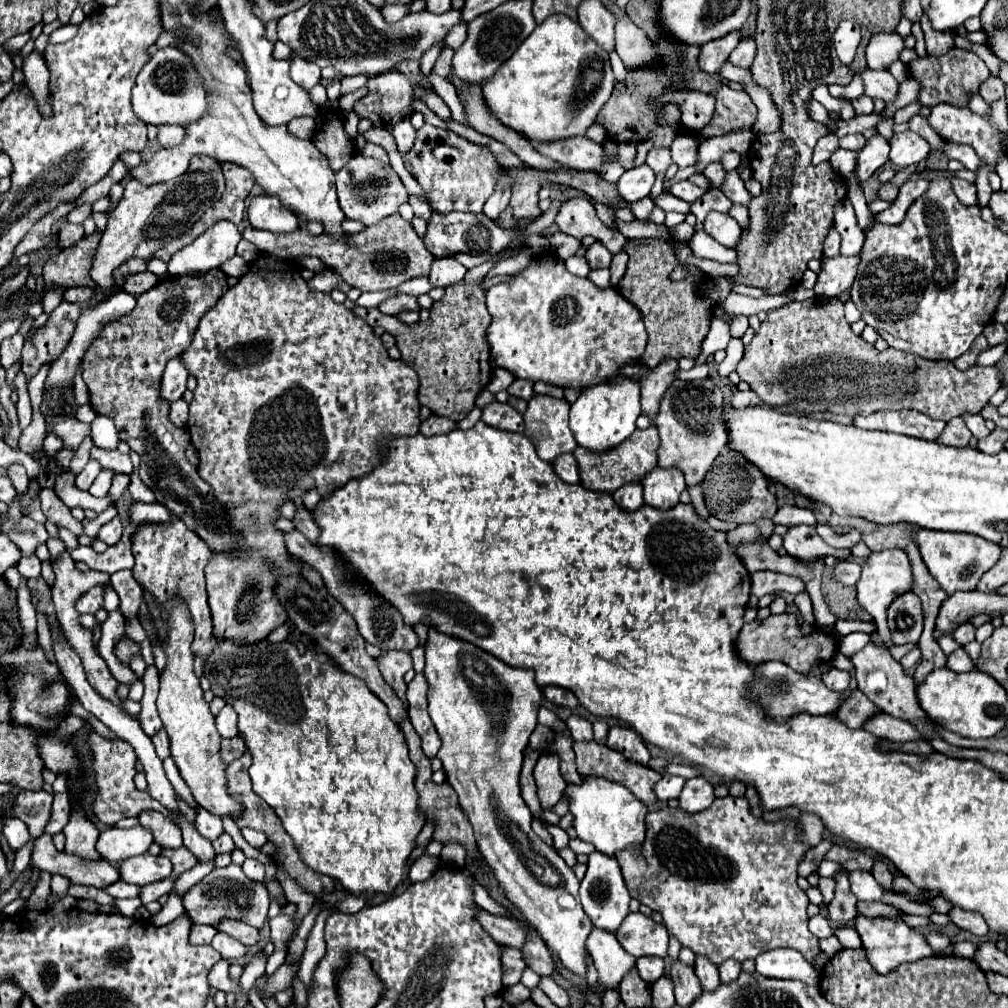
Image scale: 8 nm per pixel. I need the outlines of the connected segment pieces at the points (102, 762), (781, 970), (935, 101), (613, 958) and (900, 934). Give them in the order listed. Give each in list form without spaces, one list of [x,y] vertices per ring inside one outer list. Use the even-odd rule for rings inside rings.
[[[90,733],[90,747],[94,751],[94,771],[96,771],[96,785],[98,785],[98,797],[94,803],[94,813],[102,823],[114,825],[122,817],[138,817],[138,813],[144,809],[162,811],[168,819],[172,819],[172,815],[160,803],[150,799],[148,791],[138,791],[134,787],[136,755],[126,741],[120,741],[120,739],[108,741],[96,733]]]
[[[774,949],[756,957],[756,971],[776,979],[800,979],[808,985],[820,983],[820,973],[796,949]]]
[[[952,49],[946,55],[940,57],[916,57],[912,63],[908,63],[908,75],[920,83],[920,93],[918,93],[918,103],[922,107],[936,107],[940,103],[956,105],[956,107],[966,107],[970,101],[972,93],[978,93],[978,87],[984,79],[988,79],[990,71],[986,63],[968,49]]]
[[[592,927],[586,947],[598,969],[598,981],[608,989],[620,985],[622,977],[636,965],[636,959],[622,949],[612,931],[600,931],[598,927]]]
[[[858,915],[854,919],[854,929],[858,931],[858,935],[860,935],[862,943],[864,943],[870,965],[882,975],[886,975],[888,971],[892,971],[900,963],[910,963],[910,961],[918,961],[922,957],[934,955],[934,951],[926,943],[926,937],[922,933],[914,931],[912,927],[908,927],[902,919],[884,919],[884,917],[870,919],[870,917]]]

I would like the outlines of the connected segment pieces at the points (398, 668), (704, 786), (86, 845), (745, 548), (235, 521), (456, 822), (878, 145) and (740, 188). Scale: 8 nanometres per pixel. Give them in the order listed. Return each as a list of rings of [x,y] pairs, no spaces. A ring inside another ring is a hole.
[[[388,651],[384,657],[378,659],[378,667],[380,673],[384,677],[384,681],[394,689],[394,693],[408,705],[406,701],[406,683],[404,683],[404,675],[406,671],[412,669],[412,659],[408,653],[404,651]]]
[[[704,777],[688,779],[682,795],[680,795],[680,807],[688,813],[704,811],[714,801],[714,787]]]
[[[80,805],[72,807],[70,823],[64,827],[64,835],[66,835],[66,849],[64,849],[66,853],[78,855],[88,861],[100,859],[100,853],[96,851],[96,841],[98,841],[100,831],[86,817],[86,813],[82,811]]]
[[[764,519],[764,521],[756,521],[756,523],[744,523],[744,525],[738,525],[734,531],[728,533],[728,543],[732,543],[732,549],[736,551],[736,557],[744,563],[744,567],[750,571],[750,573],[756,573],[756,571],[774,571],[774,573],[786,573],[786,575],[796,575],[800,579],[804,579],[806,583],[806,591],[812,599],[812,607],[814,607],[814,617],[816,617],[816,623],[818,625],[832,625],[836,621],[836,617],[830,613],[824,597],[822,597],[822,591],[820,591],[820,577],[822,577],[822,571],[824,571],[824,561],[818,559],[814,563],[798,563],[796,559],[792,559],[790,555],[778,555],[776,551],[770,549],[768,541],[766,541],[766,529],[774,529],[774,521],[772,519]]]
[[[258,255],[252,263],[246,275],[240,277],[240,281],[234,287],[228,287],[228,291],[222,295],[222,299],[216,303],[216,307],[212,307],[212,311],[208,311],[198,325],[198,331],[192,339],[192,343],[188,345],[188,351],[184,351],[184,355],[180,357],[180,361],[184,363],[184,367],[188,367],[190,375],[196,377],[196,389],[194,389],[194,399],[190,403],[190,419],[188,419],[188,433],[190,433],[190,441],[198,451],[200,457],[200,467],[198,473],[200,477],[212,485],[214,495],[220,503],[226,505],[226,511],[230,515],[230,523],[232,527],[240,529],[244,535],[244,543],[246,549],[242,551],[242,557],[226,557],[222,553],[216,553],[210,563],[206,565],[206,589],[208,589],[208,599],[210,599],[210,609],[212,609],[212,633],[216,639],[226,639],[232,643],[256,643],[260,639],[266,639],[270,635],[272,629],[276,629],[278,625],[286,623],[288,615],[282,607],[282,603],[276,599],[274,595],[274,587],[276,587],[276,575],[272,575],[272,571],[268,569],[268,565],[280,567],[282,573],[300,573],[300,567],[296,561],[292,561],[286,545],[284,545],[284,533],[278,531],[274,527],[274,521],[278,519],[278,507],[282,505],[282,501],[292,499],[292,497],[300,497],[302,493],[306,493],[308,489],[318,489],[318,493],[324,497],[330,491],[346,485],[350,479],[362,477],[368,471],[372,471],[378,463],[380,463],[380,455],[376,455],[376,447],[380,441],[388,439],[388,437],[408,437],[408,435],[416,435],[420,429],[420,403],[418,403],[418,375],[416,371],[412,371],[412,367],[408,367],[404,361],[394,361],[388,357],[386,347],[382,345],[380,337],[374,335],[372,327],[360,319],[358,315],[354,315],[346,305],[334,303],[334,299],[328,293],[320,293],[308,287],[308,283],[302,279],[298,265],[294,261],[286,261],[286,259],[276,259],[274,255]]]
[[[406,715],[406,719],[400,721],[400,729],[406,737],[406,745],[410,751],[410,759],[416,765],[416,789],[420,793],[420,809],[426,815],[426,819],[438,819],[438,829],[434,831],[434,841],[440,843],[448,843],[448,841],[458,841],[466,847],[466,851],[470,855],[476,855],[476,841],[474,841],[474,833],[472,833],[472,825],[468,823],[468,817],[464,815],[464,811],[460,811],[460,803],[456,799],[456,791],[452,791],[452,787],[448,787],[448,783],[436,785],[432,781],[432,767],[430,767],[430,759],[424,755],[422,747],[420,747],[420,737],[416,735],[414,727],[410,725],[410,719]]]
[[[882,135],[872,137],[862,151],[858,151],[858,169],[856,175],[860,181],[866,181],[874,175],[876,169],[880,169],[888,161],[890,145]]]
[[[736,169],[726,171],[726,177],[724,177],[724,183],[720,185],[720,191],[722,191],[732,203],[748,205],[748,203],[752,201],[752,195],[746,191],[746,187],[744,187],[744,183],[740,181]]]

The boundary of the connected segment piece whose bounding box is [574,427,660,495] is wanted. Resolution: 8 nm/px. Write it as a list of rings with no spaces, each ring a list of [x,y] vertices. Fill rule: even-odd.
[[[648,427],[644,431],[636,429],[624,443],[620,443],[620,447],[614,447],[612,451],[604,451],[604,453],[598,453],[598,455],[578,447],[574,451],[574,457],[580,465],[582,485],[590,491],[600,491],[600,493],[610,493],[612,495],[624,483],[642,481],[644,475],[648,475],[648,471],[652,471],[658,463],[658,455],[656,455],[658,447],[660,447],[660,439],[658,439],[658,429],[656,427]]]

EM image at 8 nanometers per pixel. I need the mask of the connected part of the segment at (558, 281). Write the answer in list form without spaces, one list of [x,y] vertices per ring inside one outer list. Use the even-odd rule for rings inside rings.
[[[544,255],[544,257],[538,257],[534,259],[526,271],[522,271],[520,275],[514,275],[510,283],[500,283],[500,285],[494,285],[488,289],[486,293],[486,307],[488,307],[488,313],[492,317],[492,323],[486,331],[486,339],[488,339],[488,345],[490,345],[490,353],[492,353],[492,359],[494,359],[494,365],[496,367],[502,367],[506,371],[510,371],[516,379],[528,379],[532,383],[536,381],[544,381],[544,383],[550,383],[550,385],[556,385],[556,387],[564,387],[564,389],[576,389],[576,391],[584,391],[588,387],[594,387],[594,385],[600,385],[604,381],[612,381],[616,377],[620,377],[620,367],[624,365],[638,365],[640,357],[644,355],[644,347],[646,347],[646,329],[644,329],[644,323],[642,323],[642,315],[640,311],[630,303],[626,301],[618,289],[600,289],[596,287],[590,279],[584,279],[584,277],[576,277],[572,273],[568,273],[568,269],[564,267],[564,261],[556,259],[556,257],[550,257],[550,255]]]

